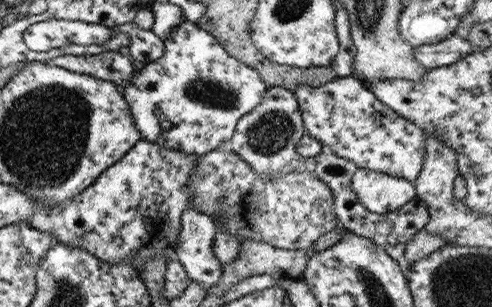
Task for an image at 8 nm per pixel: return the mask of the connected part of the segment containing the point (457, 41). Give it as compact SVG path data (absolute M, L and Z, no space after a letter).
M455 33L442 42L427 44L415 48L415 59L425 69L451 65L459 61L471 51L471 43L466 37L459 37Z

